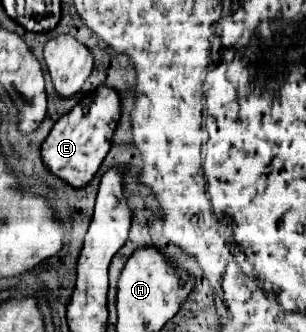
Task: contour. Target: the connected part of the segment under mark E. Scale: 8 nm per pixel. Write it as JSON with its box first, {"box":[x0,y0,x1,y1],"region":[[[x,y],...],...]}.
{"box":[40,86,120,188],"region":[[[100,86],[96,92],[84,96],[68,114],[64,114],[40,148],[40,158],[46,170],[62,178],[72,188],[84,188],[98,172],[102,160],[112,146],[112,134],[120,118],[120,96],[108,86]]]}

